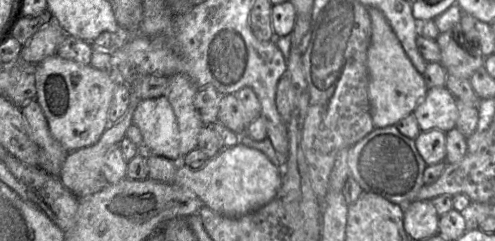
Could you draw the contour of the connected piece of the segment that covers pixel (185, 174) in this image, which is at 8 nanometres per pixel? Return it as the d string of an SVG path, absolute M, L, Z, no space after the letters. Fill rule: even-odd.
M241 142L223 148L204 167L193 170L183 163L178 164L172 184L193 191L213 211L239 217L254 212L278 194L282 183L282 169L274 165L261 151Z

